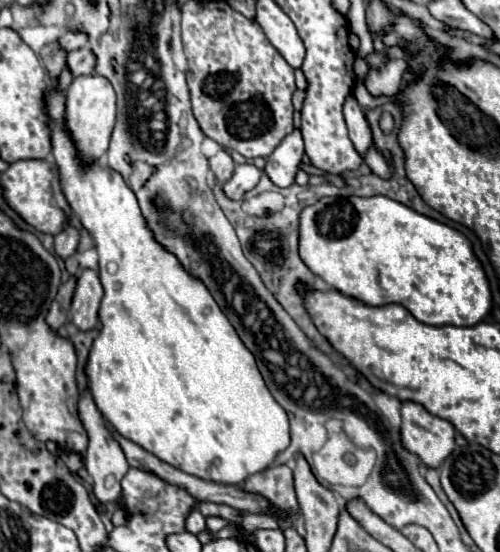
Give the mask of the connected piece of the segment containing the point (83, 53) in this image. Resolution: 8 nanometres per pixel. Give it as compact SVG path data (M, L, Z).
M81 47L73 53L69 53L67 55L67 69L73 73L73 77L91 75L93 73L93 55L89 53L89 49Z

